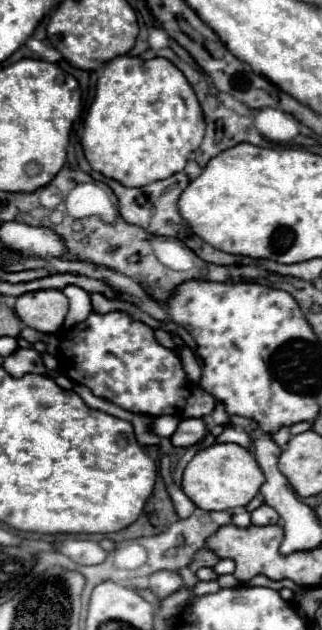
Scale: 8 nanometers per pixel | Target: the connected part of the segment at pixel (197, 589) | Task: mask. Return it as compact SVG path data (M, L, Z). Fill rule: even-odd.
M217 580L212 581L198 581L197 585L193 587L193 595L207 595L219 591L217 588Z

